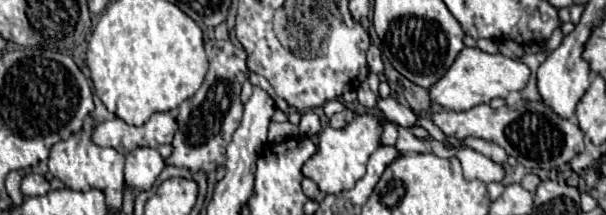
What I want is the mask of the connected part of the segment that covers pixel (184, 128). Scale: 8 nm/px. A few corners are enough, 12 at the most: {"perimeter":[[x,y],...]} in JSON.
{"perimeter":[[208,40],[166,164],[212,172],[242,120],[246,52]]}

